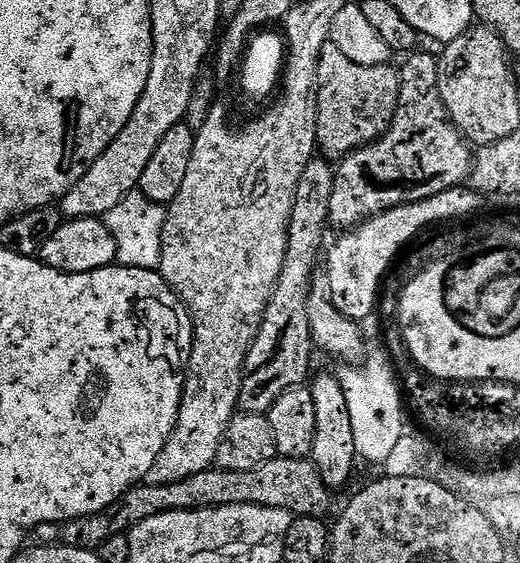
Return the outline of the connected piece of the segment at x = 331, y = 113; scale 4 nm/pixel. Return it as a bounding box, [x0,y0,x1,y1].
[316,42,400,158]

